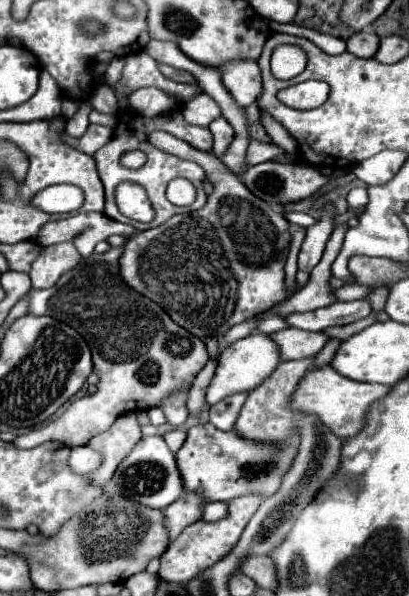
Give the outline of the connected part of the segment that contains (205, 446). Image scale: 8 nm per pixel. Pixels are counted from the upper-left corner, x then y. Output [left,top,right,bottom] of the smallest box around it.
[176,424,298,502]

